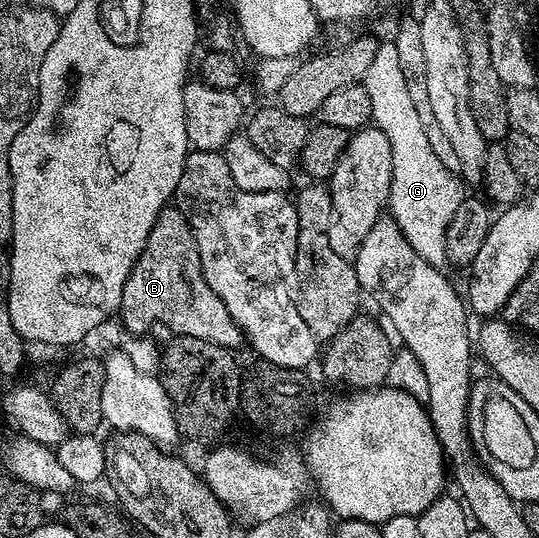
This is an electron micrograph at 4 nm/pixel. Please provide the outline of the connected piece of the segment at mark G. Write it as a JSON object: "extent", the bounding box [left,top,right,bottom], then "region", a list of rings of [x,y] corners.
{"extent":[362,43,466,267],"region":[[[395,43],[380,44],[374,60],[370,63],[370,71],[366,71],[362,84],[366,95],[370,95],[371,124],[381,129],[386,139],[390,139],[390,151],[392,152],[392,192],[388,195],[390,215],[398,223],[410,247],[414,247],[414,251],[418,251],[418,255],[422,255],[426,263],[437,267],[443,266],[447,262],[448,229],[451,227],[451,220],[458,205],[465,199],[466,189],[461,178],[446,167],[442,167],[438,155],[430,151],[430,139],[426,139],[426,131],[422,131],[422,119],[418,119],[418,110],[414,108],[414,102],[406,91],[406,78],[402,75],[402,66],[398,60],[398,47]]]}

